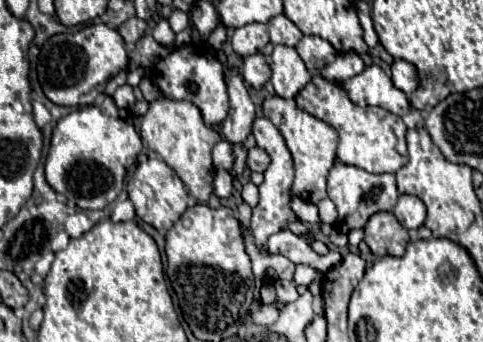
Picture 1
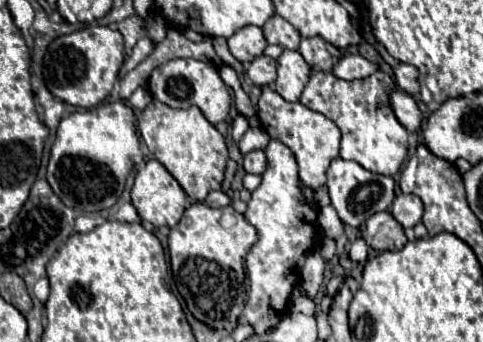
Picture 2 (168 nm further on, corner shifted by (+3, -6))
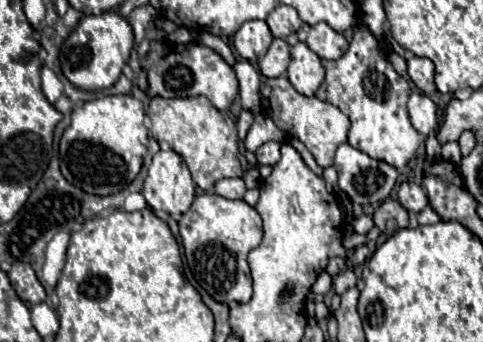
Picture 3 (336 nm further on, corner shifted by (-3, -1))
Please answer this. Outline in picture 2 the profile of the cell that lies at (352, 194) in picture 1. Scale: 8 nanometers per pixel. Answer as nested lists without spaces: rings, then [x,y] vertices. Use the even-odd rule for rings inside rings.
[[[334,158],[330,168],[328,168],[326,186],[330,190],[330,200],[340,216],[340,220],[348,226],[354,226],[354,228],[364,224],[372,214],[386,210],[394,200],[394,180],[390,176],[374,174],[374,172],[362,168],[354,160]]]

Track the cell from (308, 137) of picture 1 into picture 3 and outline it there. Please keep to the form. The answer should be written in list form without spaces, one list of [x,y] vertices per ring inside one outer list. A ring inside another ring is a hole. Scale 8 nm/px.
[[[276,77],[276,79],[268,79],[266,85],[262,87],[262,111],[270,113],[272,121],[288,135],[298,137],[306,149],[314,155],[316,163],[326,169],[332,165],[334,161],[334,153],[336,149],[346,143],[346,133],[350,129],[350,119],[334,105],[320,101],[316,97],[304,97],[300,93],[296,93],[296,89],[292,89],[292,85],[288,83],[288,77]]]

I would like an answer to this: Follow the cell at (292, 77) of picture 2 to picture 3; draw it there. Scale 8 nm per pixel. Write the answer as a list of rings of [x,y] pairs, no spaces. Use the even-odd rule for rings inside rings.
[[[296,43],[290,49],[290,57],[288,79],[292,87],[300,95],[312,97],[324,81],[324,67],[320,63],[320,57],[316,57],[316,53],[312,53],[306,43]]]

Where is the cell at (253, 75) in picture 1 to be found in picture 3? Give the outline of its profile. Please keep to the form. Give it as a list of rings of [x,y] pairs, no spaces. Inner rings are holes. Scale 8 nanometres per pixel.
[[[274,39],[268,53],[258,61],[258,69],[264,77],[280,77],[286,73],[290,61],[290,47],[282,39]]]

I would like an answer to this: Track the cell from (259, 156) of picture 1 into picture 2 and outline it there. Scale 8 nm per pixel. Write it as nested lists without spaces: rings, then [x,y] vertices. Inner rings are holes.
[[[252,150],[244,156],[244,170],[250,174],[262,174],[266,170],[266,154],[264,150]]]

